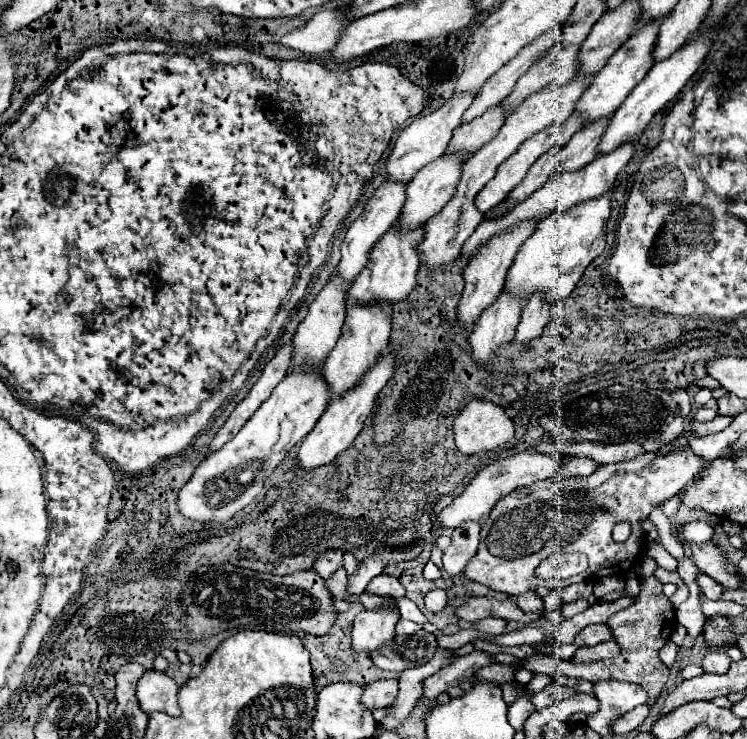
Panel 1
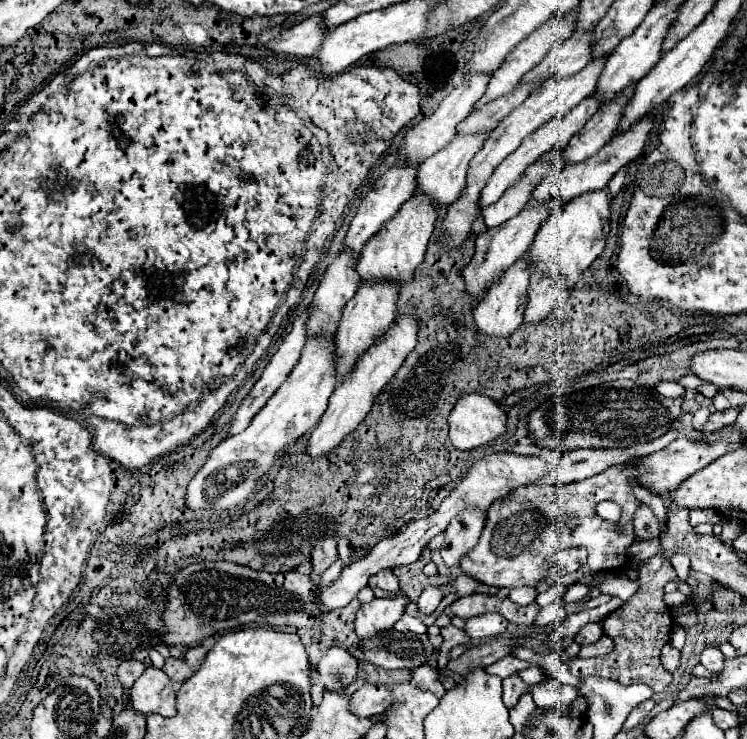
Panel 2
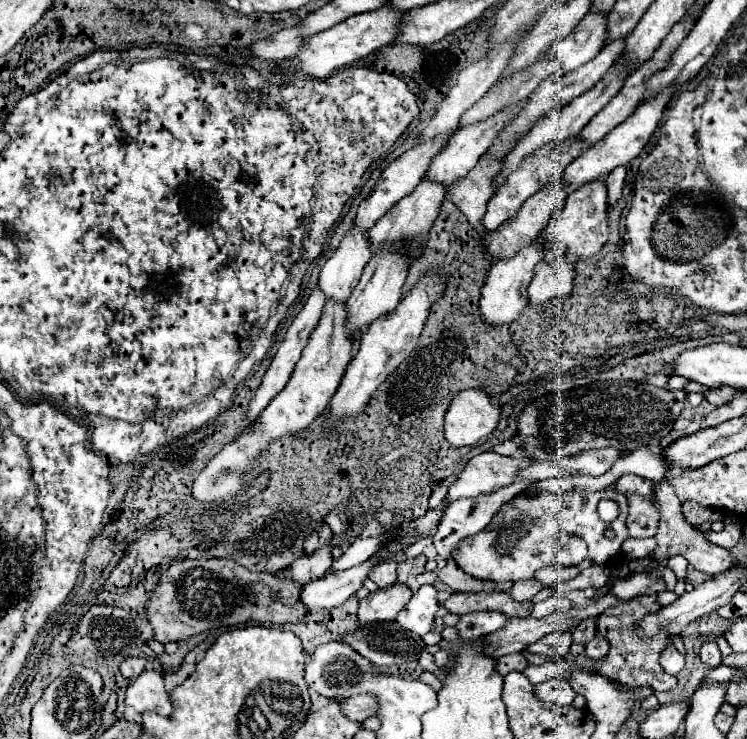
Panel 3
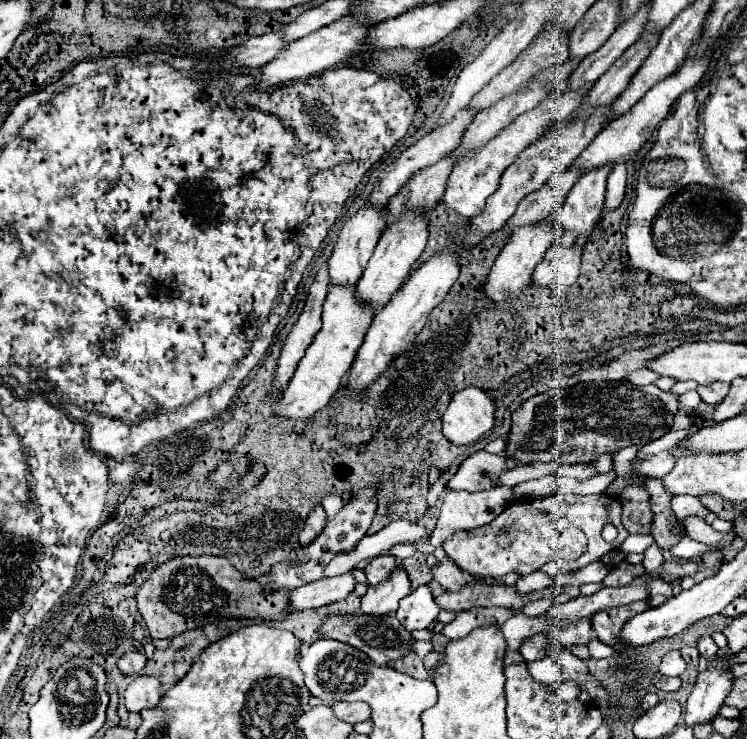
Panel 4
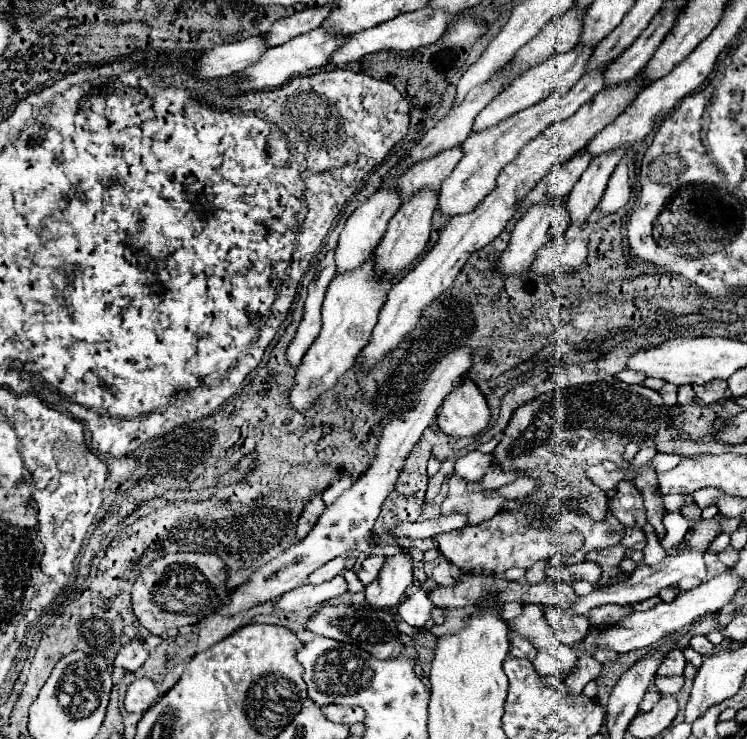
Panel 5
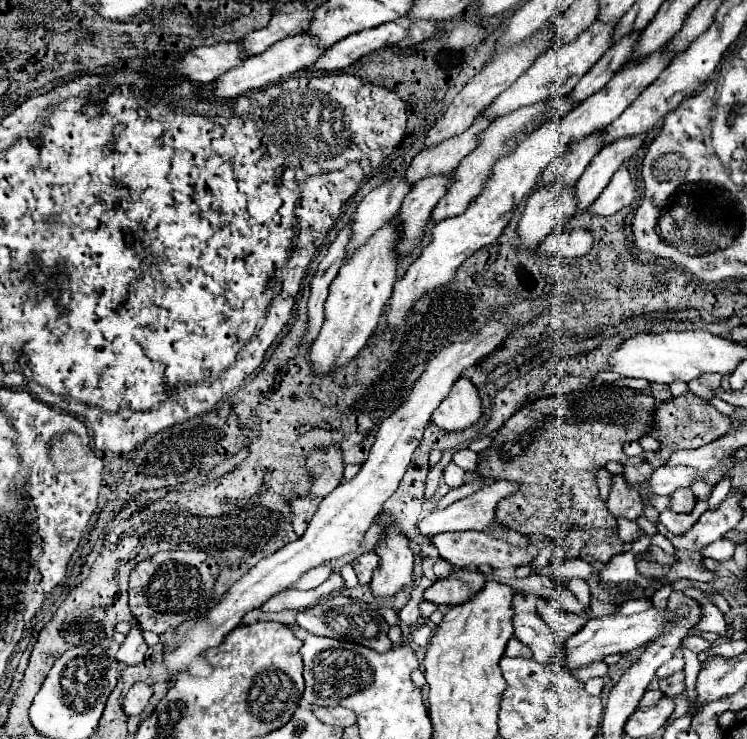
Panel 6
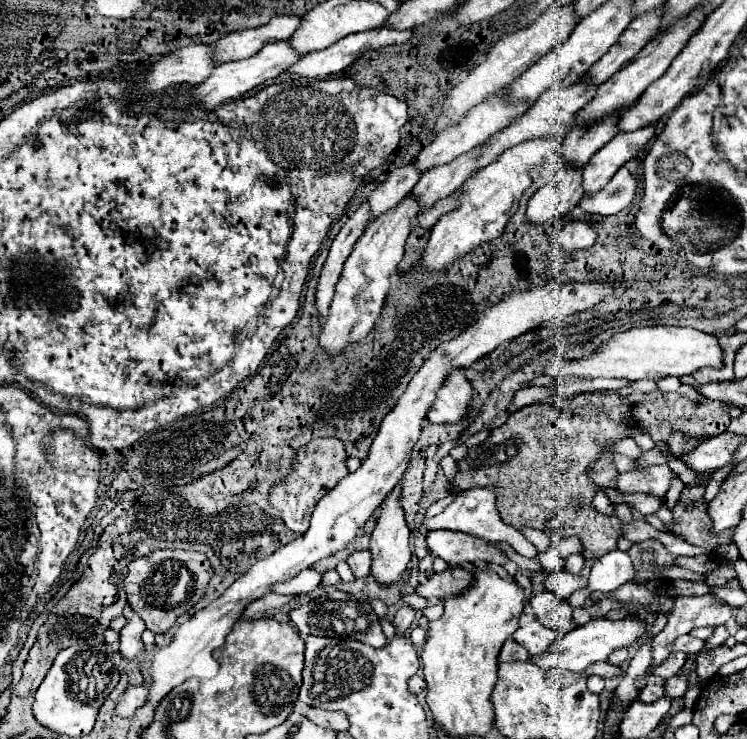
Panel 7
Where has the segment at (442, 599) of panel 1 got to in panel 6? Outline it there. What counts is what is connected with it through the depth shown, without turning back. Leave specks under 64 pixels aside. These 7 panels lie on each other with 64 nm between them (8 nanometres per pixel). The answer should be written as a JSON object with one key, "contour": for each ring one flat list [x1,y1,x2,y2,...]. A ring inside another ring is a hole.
{"contour":[[410,598,410,602,398,612,400,620,402,620,404,624,408,624,408,626,416,626,418,620,420,620,420,604,422,604,422,602,424,602,422,598]]}

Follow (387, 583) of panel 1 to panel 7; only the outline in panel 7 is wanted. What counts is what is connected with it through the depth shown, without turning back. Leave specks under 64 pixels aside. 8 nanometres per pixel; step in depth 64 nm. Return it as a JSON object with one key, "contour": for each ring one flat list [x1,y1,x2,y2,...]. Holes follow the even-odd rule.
{"contour":[[368,550,362,552,354,552,348,560,346,560,354,572,356,578,366,578,370,574,370,566,372,566,372,554]]}

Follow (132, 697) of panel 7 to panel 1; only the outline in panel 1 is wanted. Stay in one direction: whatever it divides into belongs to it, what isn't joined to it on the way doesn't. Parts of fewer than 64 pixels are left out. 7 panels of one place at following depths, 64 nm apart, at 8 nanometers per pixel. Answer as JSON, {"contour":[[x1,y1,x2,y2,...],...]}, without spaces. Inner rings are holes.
{"contour":[[148,670,138,680,136,686,136,698,140,700,140,706,144,712,164,712,168,716,180,716,180,706,176,700,178,684,158,670]]}

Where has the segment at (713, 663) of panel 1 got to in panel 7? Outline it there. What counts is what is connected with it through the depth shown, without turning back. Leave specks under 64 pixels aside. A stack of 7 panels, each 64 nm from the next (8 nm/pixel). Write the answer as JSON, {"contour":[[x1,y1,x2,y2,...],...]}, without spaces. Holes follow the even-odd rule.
{"contour":[[686,634,686,636,680,636,680,638,672,644,672,650,674,650,674,652,686,652,686,654,698,654,698,652,704,650,704,646,706,646,704,640,698,640,698,638]]}

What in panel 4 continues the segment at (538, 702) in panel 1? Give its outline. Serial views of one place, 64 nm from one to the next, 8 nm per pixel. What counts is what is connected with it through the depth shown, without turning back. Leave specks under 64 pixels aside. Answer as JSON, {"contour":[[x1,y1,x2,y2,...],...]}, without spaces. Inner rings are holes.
{"contour":[[560,682,560,684,552,684,552,692,556,692,562,700,576,700,580,688,576,688,576,682]]}

